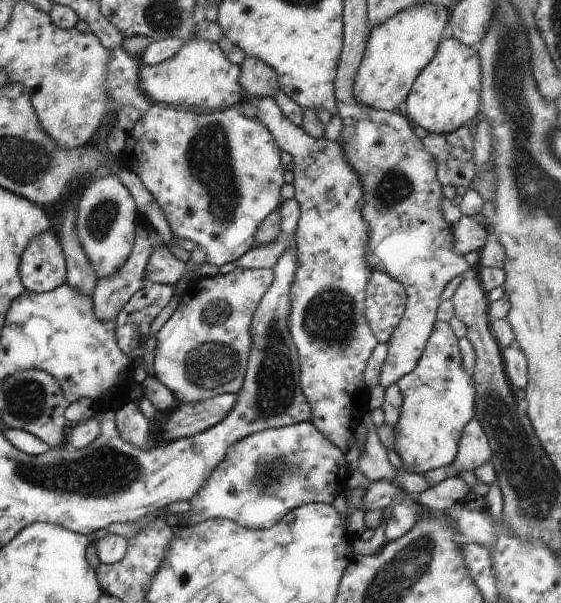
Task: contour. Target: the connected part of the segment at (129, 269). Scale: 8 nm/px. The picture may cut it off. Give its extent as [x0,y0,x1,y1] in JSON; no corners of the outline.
[91,218,164,322]

